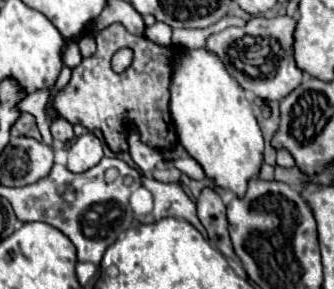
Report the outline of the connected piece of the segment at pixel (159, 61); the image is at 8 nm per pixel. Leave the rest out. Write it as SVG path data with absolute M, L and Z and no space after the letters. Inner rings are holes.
M112 24L96 34L96 52L90 58L84 58L74 70L70 82L56 92L54 96L54 110L58 116L68 120L70 124L80 122L86 130L102 130L106 144L112 152L128 150L126 136L122 132L122 122L130 118L142 140L158 150L172 148L176 144L176 132L174 124L170 120L168 112L168 100L170 100L170 62L172 56L178 52L176 46L164 48L154 42L150 42L144 36L130 34L122 24ZM120 48L130 48L134 52L132 64L116 74L110 66L112 56Z

